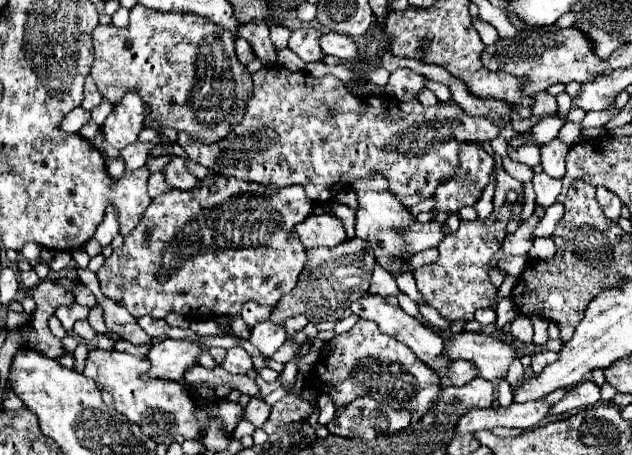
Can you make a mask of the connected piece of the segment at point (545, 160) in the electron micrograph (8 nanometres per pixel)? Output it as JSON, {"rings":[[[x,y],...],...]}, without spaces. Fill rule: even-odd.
{"rings":[[[560,138],[550,140],[542,146],[542,168],[550,176],[564,176],[566,172],[566,156],[570,146]]]}

